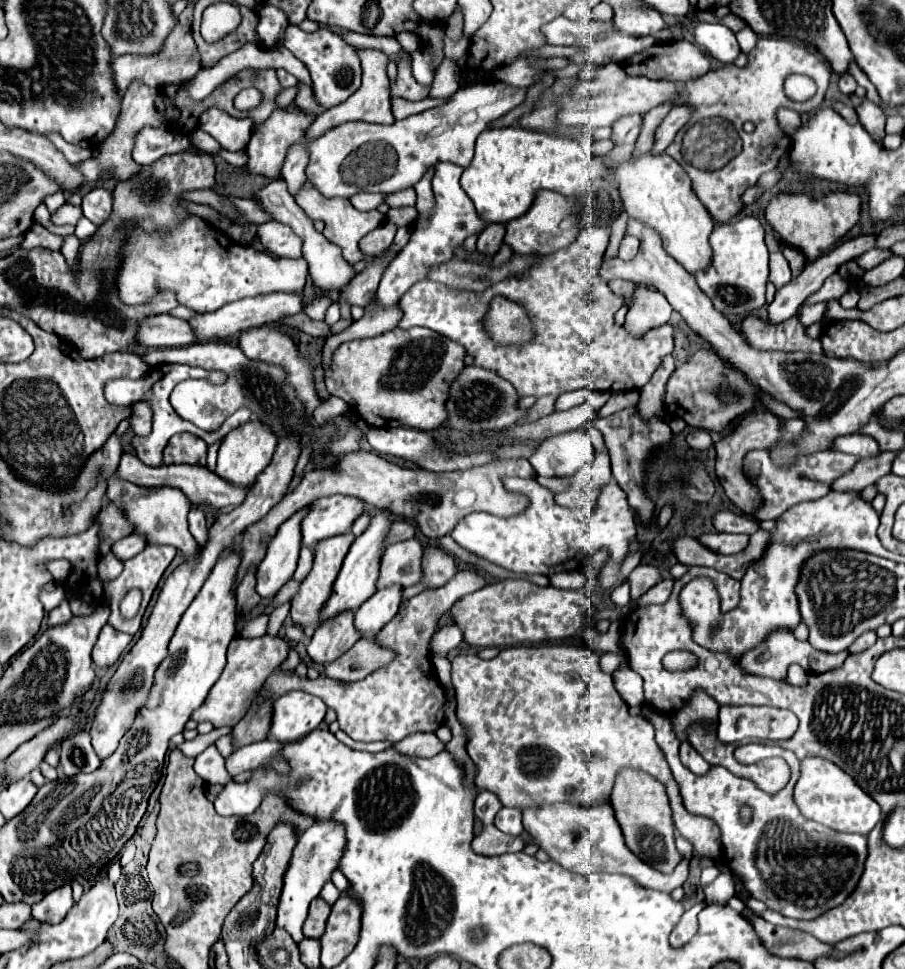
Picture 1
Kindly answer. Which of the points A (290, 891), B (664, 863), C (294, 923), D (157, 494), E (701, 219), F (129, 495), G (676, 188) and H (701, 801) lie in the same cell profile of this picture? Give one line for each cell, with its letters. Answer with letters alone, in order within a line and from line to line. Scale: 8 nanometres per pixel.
A C
B
D F
E G
H

